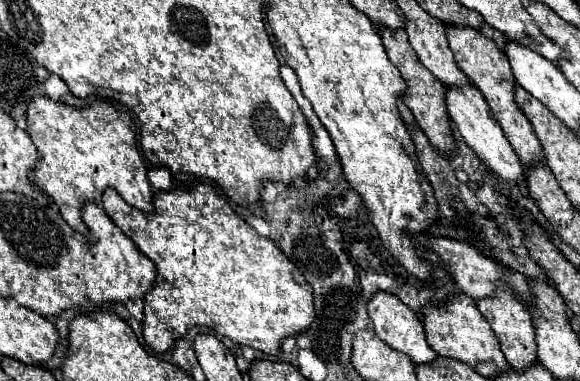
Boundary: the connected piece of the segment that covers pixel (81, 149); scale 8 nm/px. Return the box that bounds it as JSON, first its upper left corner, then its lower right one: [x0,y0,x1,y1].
[27,96,155,236]

